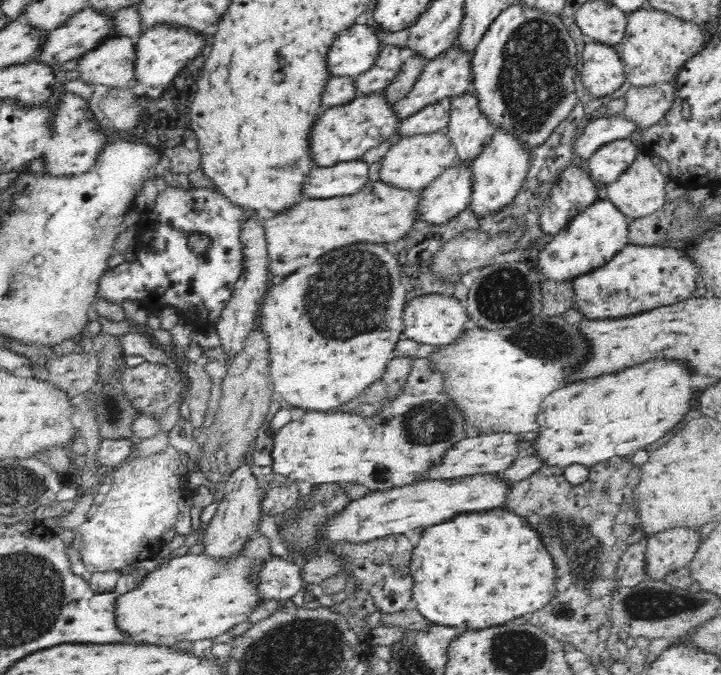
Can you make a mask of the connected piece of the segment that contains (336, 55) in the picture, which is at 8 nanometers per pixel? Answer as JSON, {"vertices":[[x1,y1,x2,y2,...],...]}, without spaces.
{"vertices":[[356,22,336,38,328,56,328,69,332,76,356,77,376,64,381,50,374,28]]}

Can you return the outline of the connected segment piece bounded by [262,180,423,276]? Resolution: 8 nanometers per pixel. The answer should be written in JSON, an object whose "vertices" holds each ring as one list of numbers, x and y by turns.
{"vertices":[[368,181,368,184,352,196,310,199,300,202,283,215,265,215,265,239,269,272,276,276,288,276,294,270,314,264,326,252,343,246,360,243,390,244,404,240,420,217,422,191,398,188,393,184]]}

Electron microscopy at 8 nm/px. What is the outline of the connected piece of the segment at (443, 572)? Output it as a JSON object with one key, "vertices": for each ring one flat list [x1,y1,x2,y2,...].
{"vertices":[[496,508,484,512,462,513,452,518,450,521,443,524,436,524,427,527,422,534,415,540,415,548,413,550,409,569,412,575,412,606,411,614,422,623,429,623,433,625,456,626,456,628,490,628,490,626,498,626,504,624,512,618,518,618,526,612,534,612,534,610,542,609,552,601,552,596,555,592,556,582,556,567,554,566,554,559,551,552,548,551,541,533,532,527,530,521,526,516,520,516,518,513,512,512,506,508]]}

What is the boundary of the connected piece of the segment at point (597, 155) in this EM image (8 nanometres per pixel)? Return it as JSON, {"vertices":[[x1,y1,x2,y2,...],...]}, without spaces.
{"vertices":[[635,137,613,140,598,147,596,152,584,163,590,176,602,187,618,180,618,177,632,166,639,154]]}

